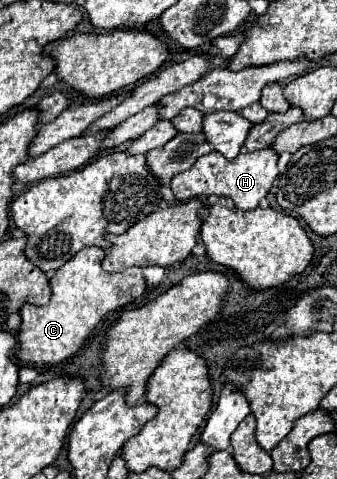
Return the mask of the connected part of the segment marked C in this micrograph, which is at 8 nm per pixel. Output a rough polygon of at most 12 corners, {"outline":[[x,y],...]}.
{"outline":[[84,247],[24,305],[16,357],[60,363],[146,289],[140,267],[102,269]]}

